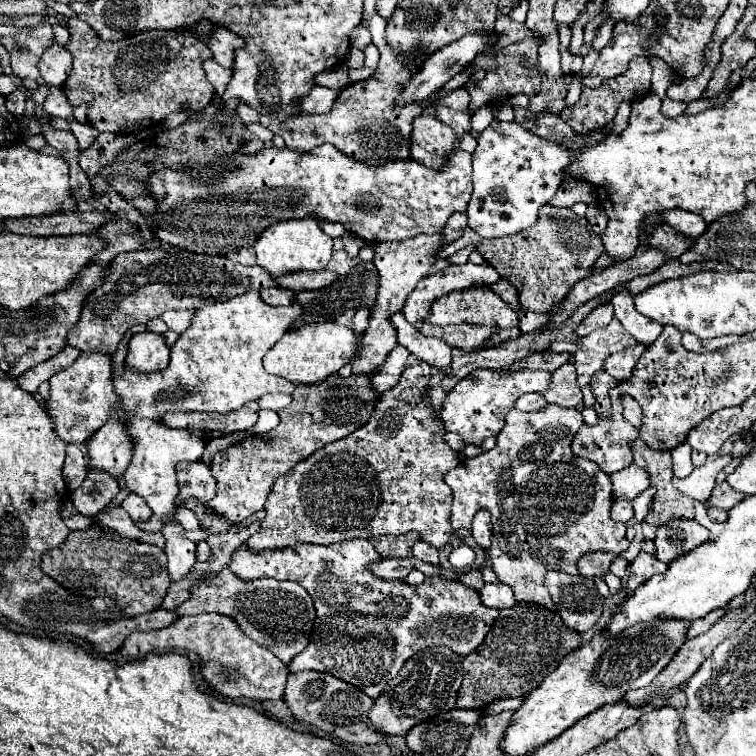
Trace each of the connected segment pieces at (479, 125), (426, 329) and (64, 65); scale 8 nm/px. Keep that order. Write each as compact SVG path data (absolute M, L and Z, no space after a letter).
M487 105L480 108L472 115L471 129L476 132L482 132L485 130L494 120L492 106Z
M429 322L421 324L421 334L435 336L443 342L447 342L453 350L461 352L473 352L477 348L483 348L485 342L499 330L499 326L477 326L477 324L457 324L449 328L439 328Z
M59 44L49 46L39 60L39 70L43 80L51 86L63 86L65 78L71 74L71 62L73 58L63 46Z

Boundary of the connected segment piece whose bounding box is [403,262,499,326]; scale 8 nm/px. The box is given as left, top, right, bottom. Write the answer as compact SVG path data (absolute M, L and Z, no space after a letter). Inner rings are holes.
M467 262L463 266L447 266L447 268L443 268L441 272L433 274L433 276L421 278L421 282L409 294L409 298L403 306L403 316L413 326L419 326L427 318L425 314L431 312L431 304L437 298L447 296L451 292L467 290L471 286L493 284L497 280L499 280L499 274L489 264L475 266L475 264Z

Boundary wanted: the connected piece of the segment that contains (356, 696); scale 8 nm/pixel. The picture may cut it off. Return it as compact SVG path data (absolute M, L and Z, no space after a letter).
M327 672L289 674L289 680L287 680L287 686L283 692L283 700L287 702L287 706L291 708L291 712L297 720L315 725L323 732L329 732L331 736L341 738L345 742L369 746L369 744L377 744L385 736L377 730L373 730L369 724L369 710L373 708L375 700L369 698L367 694L363 694L357 686L343 682Z

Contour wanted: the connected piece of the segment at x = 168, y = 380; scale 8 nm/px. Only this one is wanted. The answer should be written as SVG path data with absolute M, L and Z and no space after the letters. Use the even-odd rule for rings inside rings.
M259 290L197 308L189 330L173 344L171 364L165 370L153 374L123 370L121 376L113 376L113 386L121 400L117 410L161 422L167 412L231 412L269 392L291 394L295 384L267 374L263 356L291 330L301 314L303 306L299 302L271 306L261 300Z

